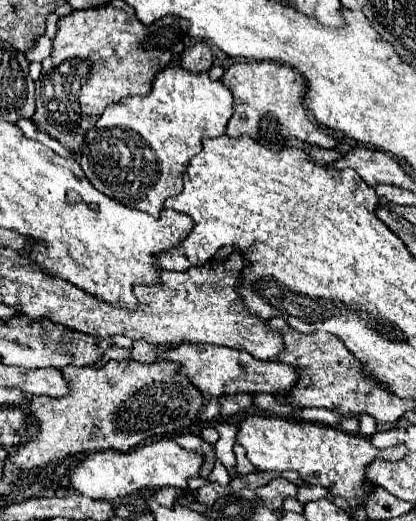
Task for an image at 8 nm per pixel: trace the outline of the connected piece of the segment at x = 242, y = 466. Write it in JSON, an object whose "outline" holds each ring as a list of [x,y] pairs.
{"outline":[[[234,445],[234,453],[236,453],[236,471],[240,475],[246,475],[246,473],[254,473],[256,469],[252,467],[252,463],[248,463],[246,455],[244,455],[244,449],[240,445]]]}

